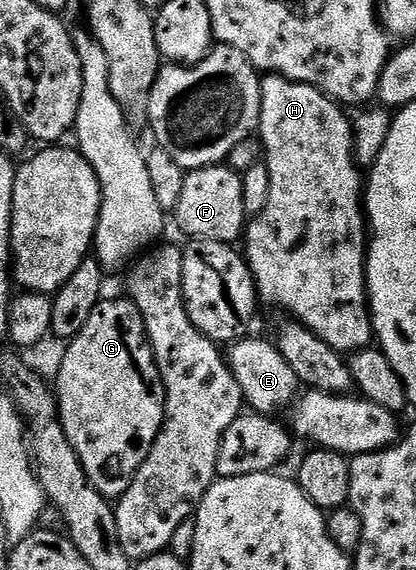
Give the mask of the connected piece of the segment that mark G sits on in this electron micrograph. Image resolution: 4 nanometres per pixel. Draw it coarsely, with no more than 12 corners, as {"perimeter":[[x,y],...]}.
{"perimeter":[[104,297],[53,379],[87,479],[122,498],[163,427],[145,320]]}

